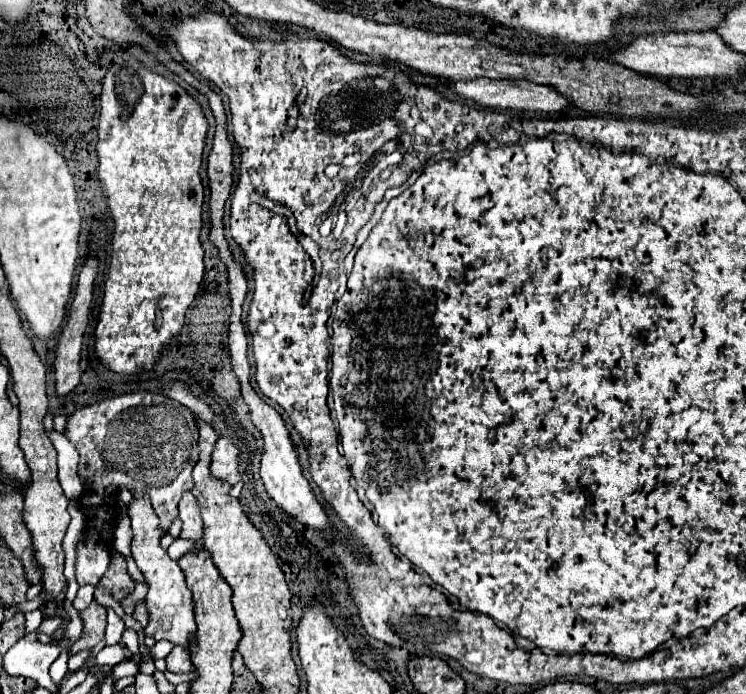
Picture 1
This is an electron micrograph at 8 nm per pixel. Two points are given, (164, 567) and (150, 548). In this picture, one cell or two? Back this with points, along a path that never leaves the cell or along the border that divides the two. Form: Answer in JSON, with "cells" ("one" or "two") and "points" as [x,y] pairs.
{"cells":"one","points":[[160,564]]}

